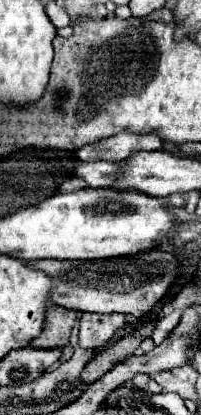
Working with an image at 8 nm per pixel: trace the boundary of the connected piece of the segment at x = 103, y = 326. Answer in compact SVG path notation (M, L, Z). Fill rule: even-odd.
M85 312L81 314L81 328L79 328L79 346L85 350L101 348L119 328L127 324L123 314L99 314L99 312Z

